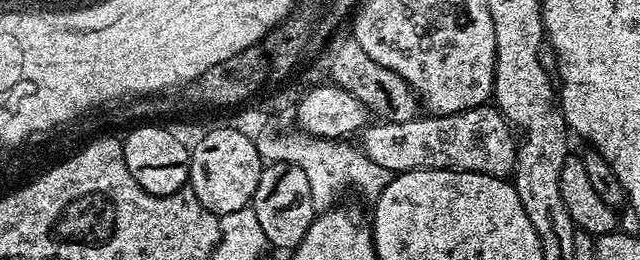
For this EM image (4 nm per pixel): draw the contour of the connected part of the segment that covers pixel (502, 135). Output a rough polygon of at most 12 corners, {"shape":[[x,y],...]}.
{"shape":[[493,104],[377,120],[361,151],[390,175],[508,179],[513,127]]}

